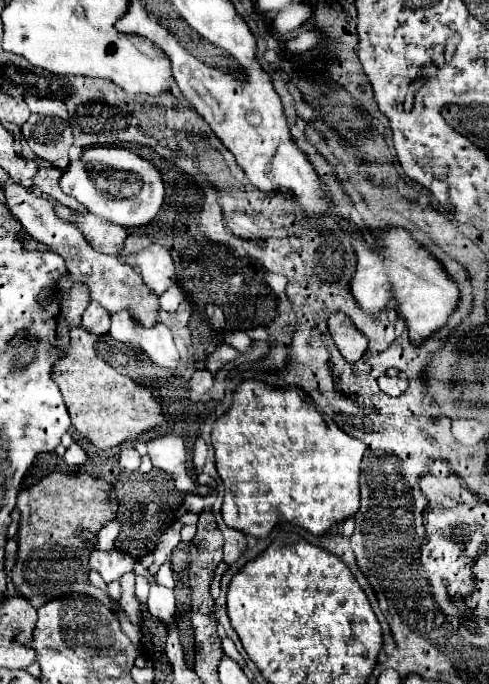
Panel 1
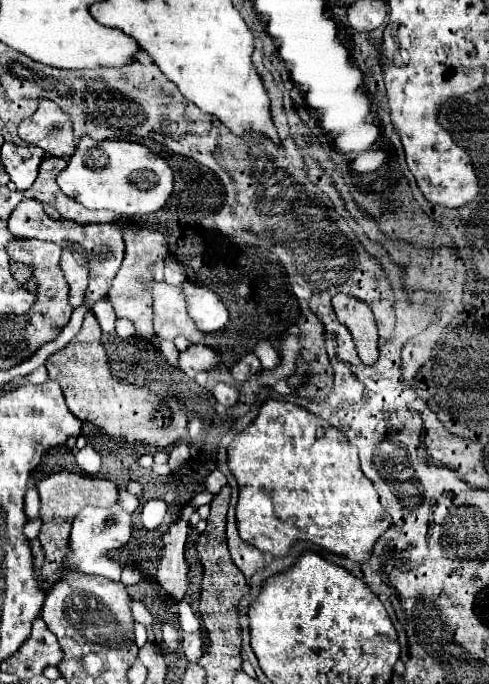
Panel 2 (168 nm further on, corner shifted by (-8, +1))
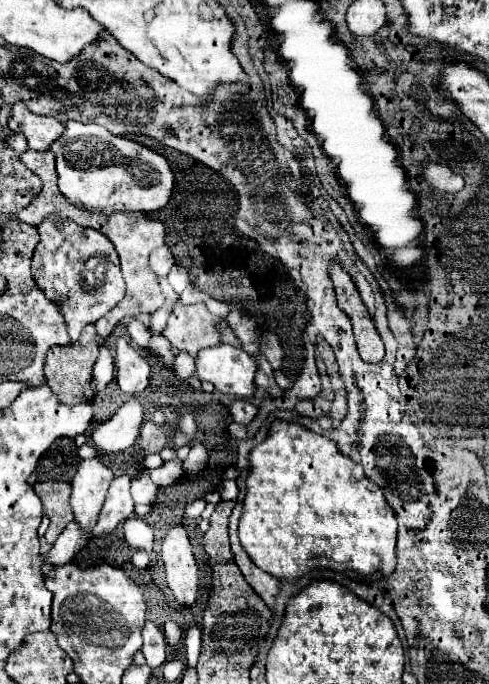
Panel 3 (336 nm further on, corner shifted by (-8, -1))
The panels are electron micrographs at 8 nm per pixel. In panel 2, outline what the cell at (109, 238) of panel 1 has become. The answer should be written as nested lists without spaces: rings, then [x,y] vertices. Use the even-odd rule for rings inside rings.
[[[23,200],[8,220],[8,228],[16,238],[35,238],[45,242],[55,242],[61,248],[71,244],[79,244],[87,252],[87,270],[89,270],[89,286],[85,292],[85,306],[93,306],[99,300],[105,300],[111,288],[111,282],[123,262],[123,234],[115,224],[79,224],[67,218],[53,218],[47,210],[35,200]]]

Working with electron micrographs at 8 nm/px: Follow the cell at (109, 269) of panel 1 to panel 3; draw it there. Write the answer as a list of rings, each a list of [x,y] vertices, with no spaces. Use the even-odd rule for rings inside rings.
[[[177,302],[165,324],[163,336],[175,348],[195,356],[201,348],[209,348],[221,342],[215,324],[217,324],[217,316],[213,316],[203,304],[185,306]]]

